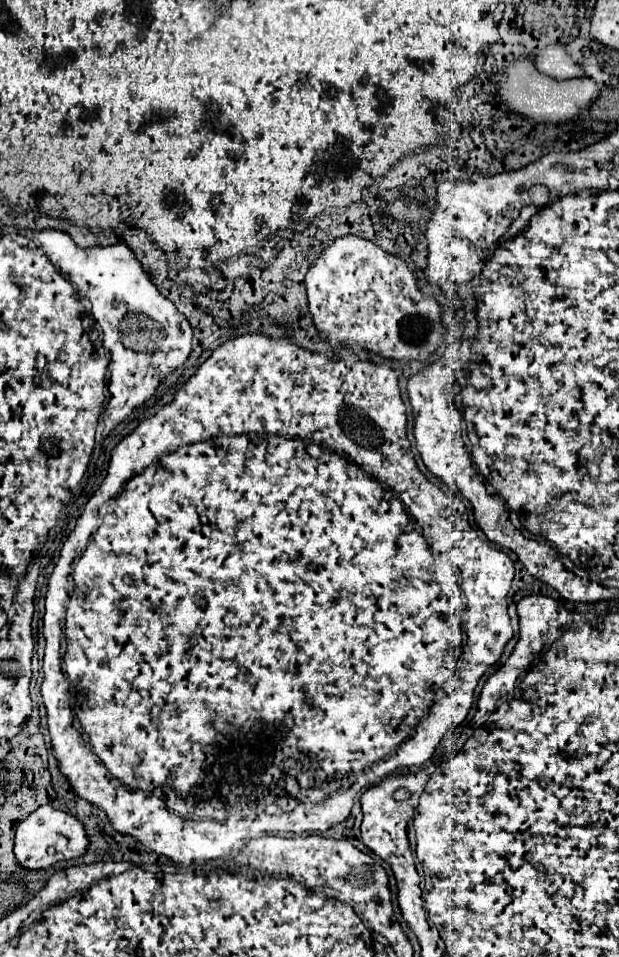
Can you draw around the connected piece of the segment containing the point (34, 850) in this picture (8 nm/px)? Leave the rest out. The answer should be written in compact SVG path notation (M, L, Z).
M44 804L44 806L38 806L26 820L22 820L18 824L14 854L20 862L20 866L38 870L38 868L48 868L60 860L80 858L88 850L88 844L90 844L90 840L88 840L86 828L76 816L56 810L50 804Z

